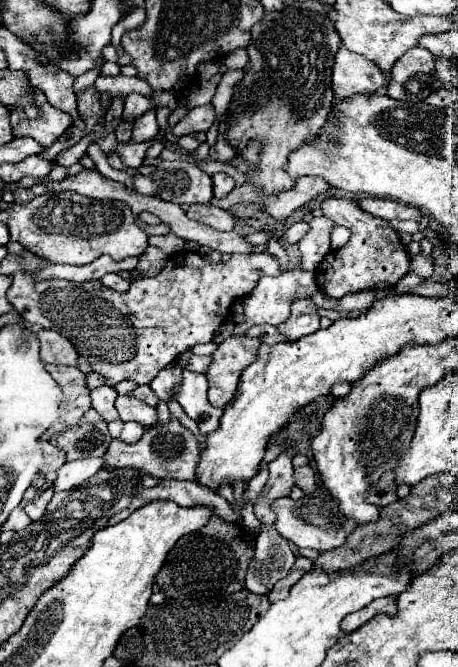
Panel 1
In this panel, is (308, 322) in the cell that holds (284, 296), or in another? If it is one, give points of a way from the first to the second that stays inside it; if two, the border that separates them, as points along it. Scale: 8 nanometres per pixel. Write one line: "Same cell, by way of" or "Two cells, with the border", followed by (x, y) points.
Two cells, with the border (277, 327), (282, 322), (286, 322), (286, 320), (290, 318), (291, 305), (294, 302), (296, 302), (296, 300), (306, 298), (312, 299)

